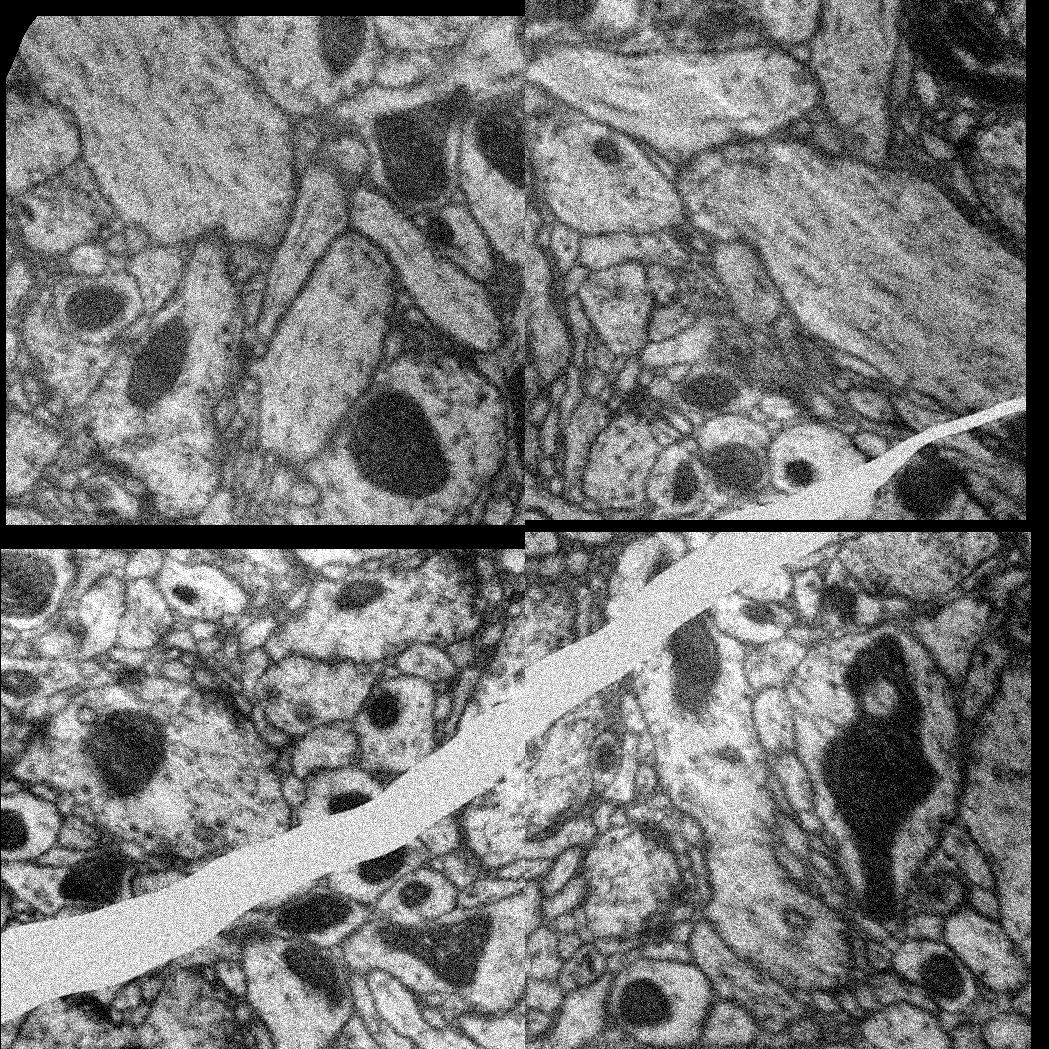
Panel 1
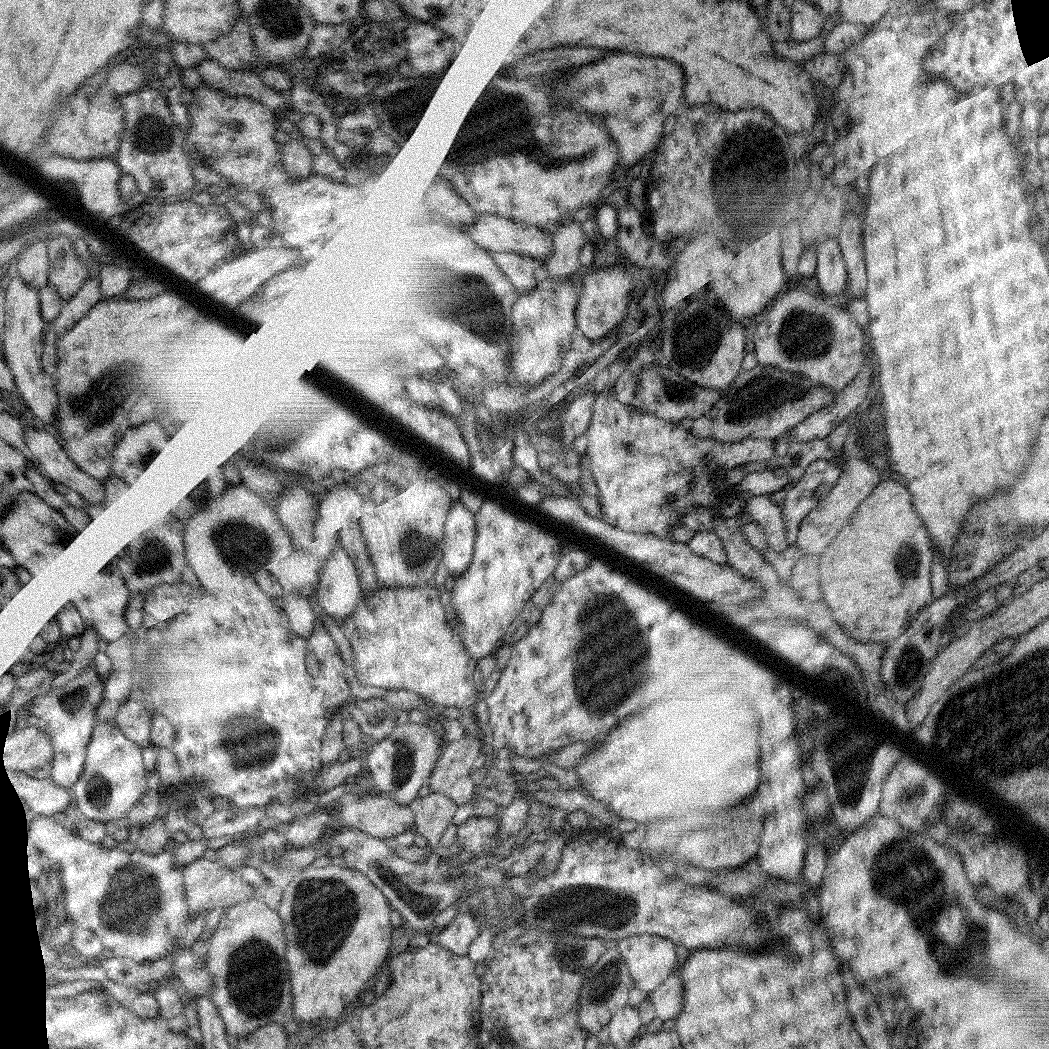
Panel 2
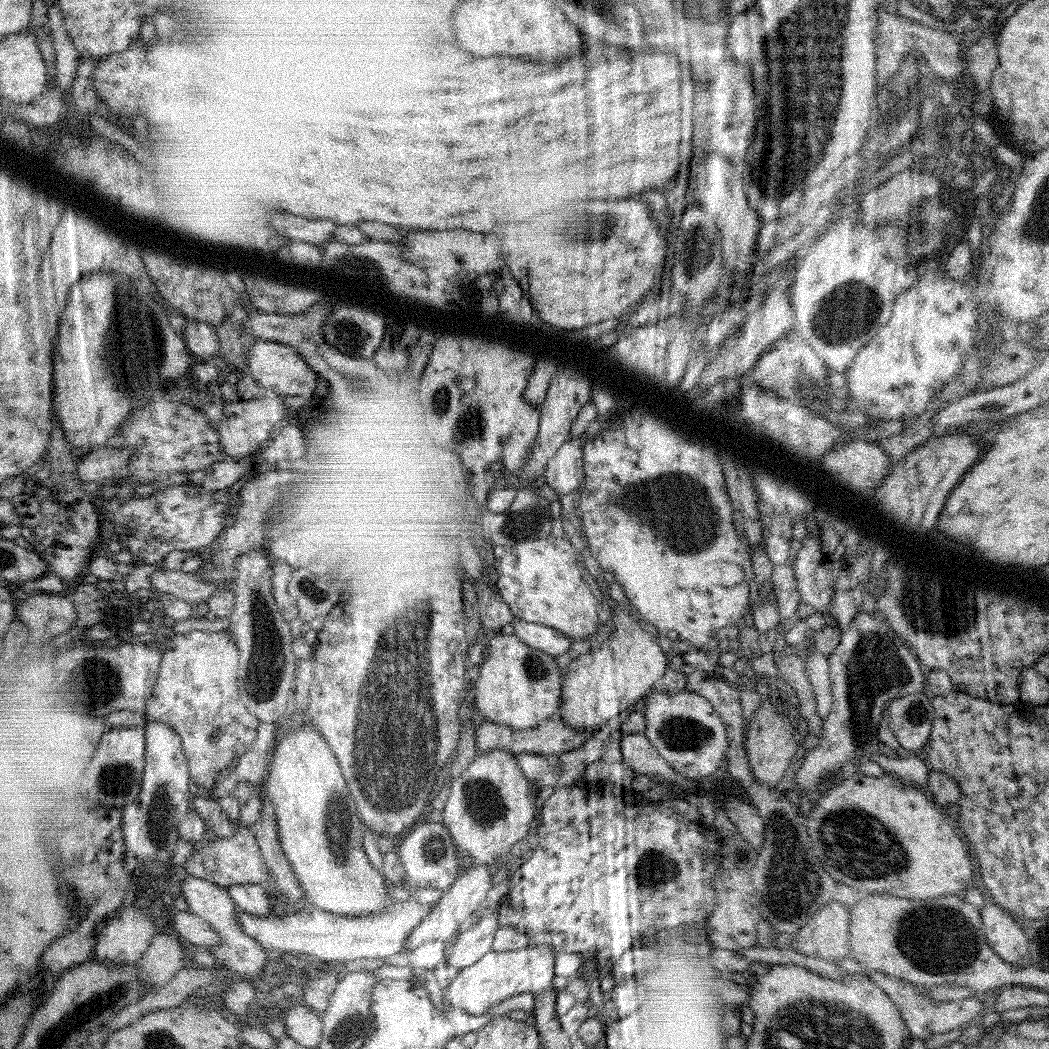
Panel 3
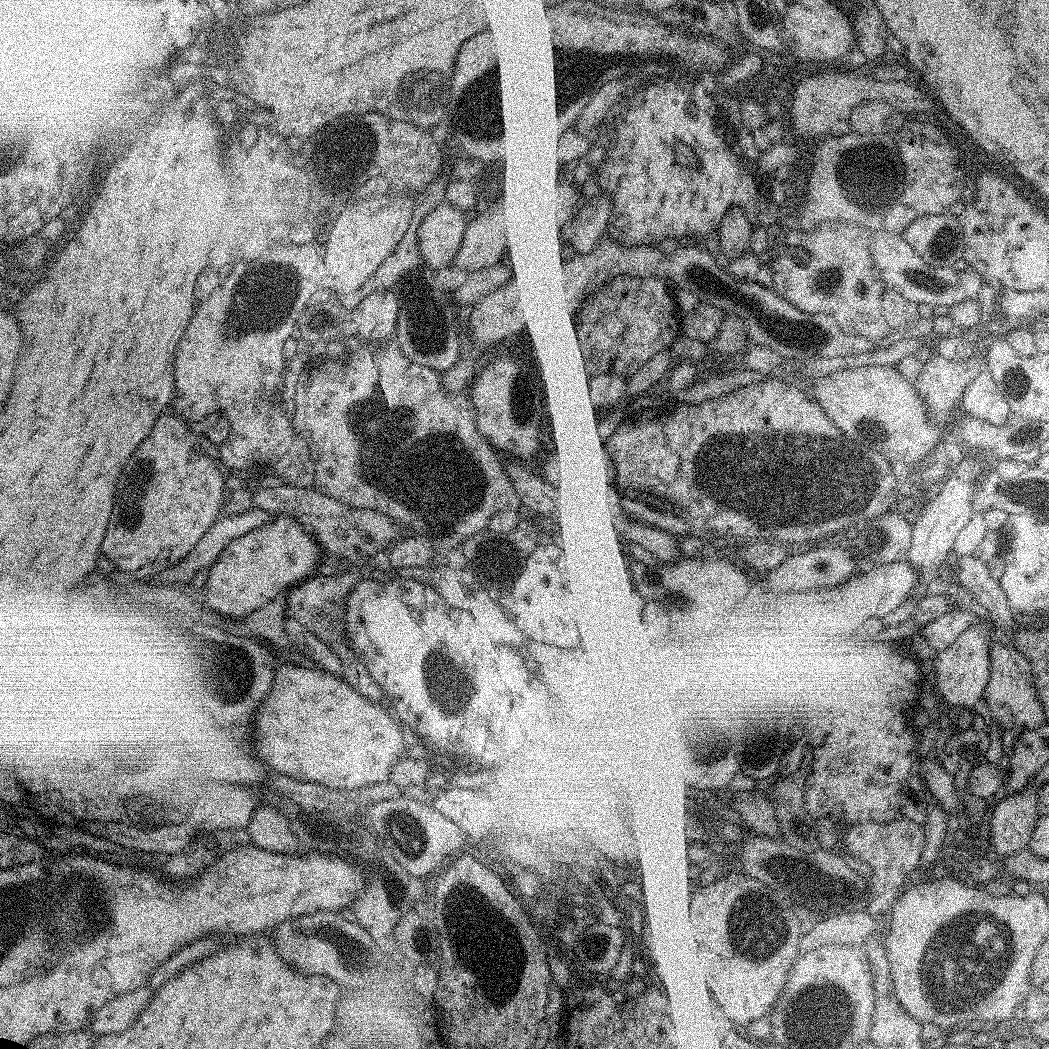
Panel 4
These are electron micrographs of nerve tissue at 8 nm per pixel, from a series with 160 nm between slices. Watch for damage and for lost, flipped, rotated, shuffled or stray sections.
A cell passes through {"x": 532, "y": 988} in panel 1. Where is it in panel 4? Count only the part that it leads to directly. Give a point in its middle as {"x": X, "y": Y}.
{"x": 942, "y": 382}

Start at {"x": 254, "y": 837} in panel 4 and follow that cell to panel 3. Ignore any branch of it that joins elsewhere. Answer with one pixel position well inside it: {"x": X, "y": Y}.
{"x": 856, "y": 467}

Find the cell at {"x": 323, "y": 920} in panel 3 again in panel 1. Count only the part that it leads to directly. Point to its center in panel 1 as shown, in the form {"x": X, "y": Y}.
{"x": 511, "y": 1033}

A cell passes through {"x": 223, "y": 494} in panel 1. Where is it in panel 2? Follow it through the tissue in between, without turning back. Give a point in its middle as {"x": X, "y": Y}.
{"x": 450, "y": 775}

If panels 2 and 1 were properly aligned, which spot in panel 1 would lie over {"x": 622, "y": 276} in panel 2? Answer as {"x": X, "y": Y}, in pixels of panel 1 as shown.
{"x": 805, "y": 582}

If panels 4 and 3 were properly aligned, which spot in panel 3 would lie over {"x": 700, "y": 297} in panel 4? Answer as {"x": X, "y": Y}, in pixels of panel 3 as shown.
{"x": 272, "y": 570}

